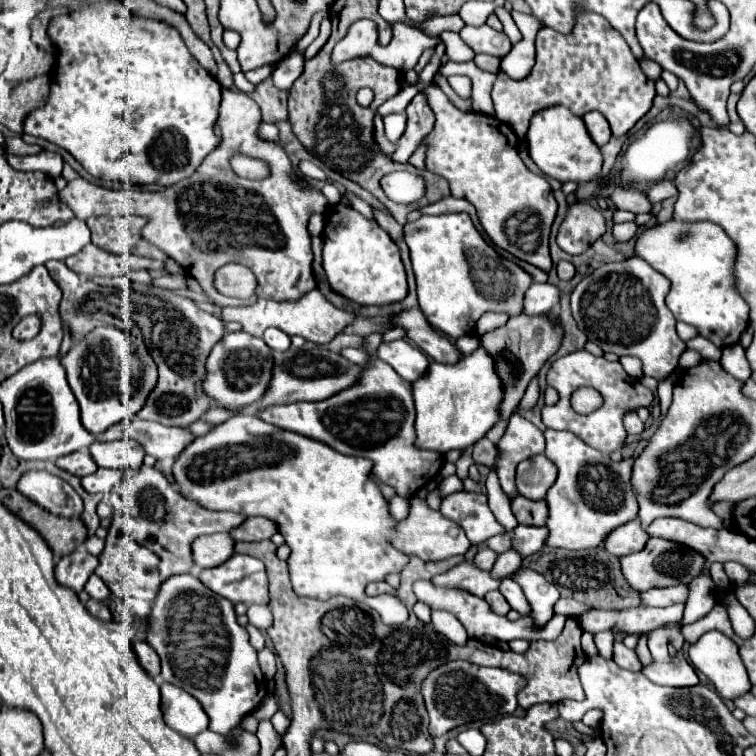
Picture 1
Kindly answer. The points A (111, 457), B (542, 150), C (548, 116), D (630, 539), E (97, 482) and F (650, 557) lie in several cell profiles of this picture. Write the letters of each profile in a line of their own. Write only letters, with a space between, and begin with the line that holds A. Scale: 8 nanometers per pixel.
A
B C
D
E
F

